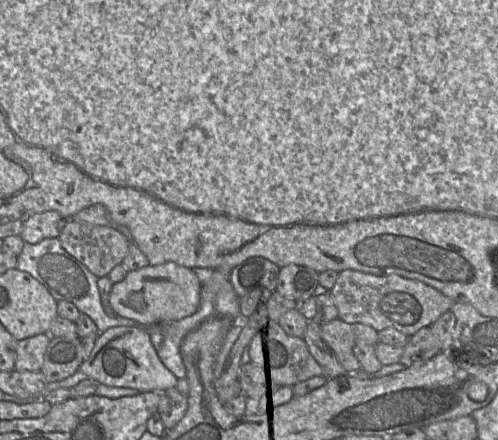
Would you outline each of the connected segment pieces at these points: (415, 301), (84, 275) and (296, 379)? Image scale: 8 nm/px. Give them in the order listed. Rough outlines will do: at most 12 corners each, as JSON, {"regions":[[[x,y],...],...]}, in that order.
{"regions":[[[338,274],[328,291],[347,323],[410,337],[453,305],[396,274]],[[58,237],[25,242],[17,269],[57,301],[73,303],[100,333],[138,325],[108,314],[98,277]],[[280,322],[263,330],[262,373],[292,388],[326,376],[304,338]]]}

